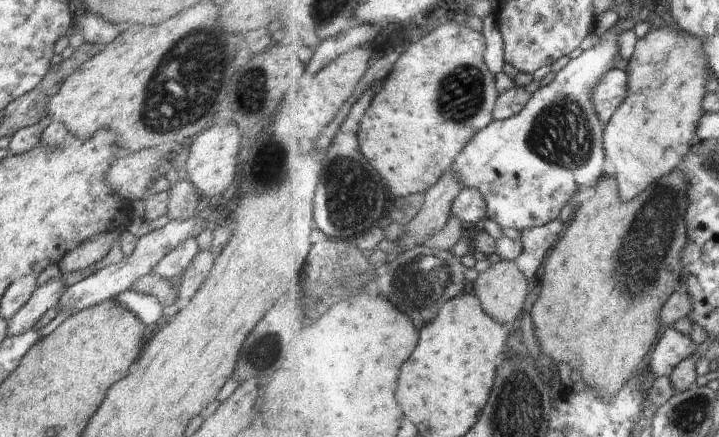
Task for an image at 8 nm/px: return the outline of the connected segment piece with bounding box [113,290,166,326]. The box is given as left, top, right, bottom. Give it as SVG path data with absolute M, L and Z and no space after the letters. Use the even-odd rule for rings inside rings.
M126 290L114 296L113 301L123 309L136 314L146 326L162 324L166 320L162 314L163 306L153 296Z

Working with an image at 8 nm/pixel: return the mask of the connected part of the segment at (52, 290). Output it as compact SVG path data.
M62 273L39 288L36 287L28 302L10 320L7 320L6 338L29 331L50 308L57 306L63 298L64 282L65 274Z

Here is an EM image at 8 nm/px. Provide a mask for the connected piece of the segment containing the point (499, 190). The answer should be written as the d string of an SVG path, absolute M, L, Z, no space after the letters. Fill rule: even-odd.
M616 23L600 36L598 44L591 49L584 51L579 57L570 60L561 71L557 72L556 79L549 85L540 87L533 94L528 106L526 106L518 116L513 116L510 120L495 120L492 122L488 128L481 130L481 132L473 138L473 141L466 147L465 152L458 157L458 160L453 165L453 168L456 168L456 176L460 178L460 182L462 182L465 187L477 188L484 193L489 206L489 219L499 222L503 228L516 228L520 231L535 226L550 224L550 222L554 222L560 218L562 210L568 206L568 203L570 204L572 198L574 198L574 194L576 194L576 192L579 193L578 190L580 190L582 186L590 184L594 187L606 178L606 175L604 174L604 158L606 158L606 152L604 152L604 136L607 124L602 122L601 115L598 114L598 108L594 106L594 94L597 93L598 84L616 70L616 56L620 55L620 40L622 40L622 35L625 32L626 30L621 30Z

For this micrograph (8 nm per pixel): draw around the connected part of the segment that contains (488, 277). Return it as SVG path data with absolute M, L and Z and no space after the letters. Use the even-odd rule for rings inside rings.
M495 258L489 269L479 273L479 277L473 283L473 291L481 298L486 312L492 318L496 318L502 324L514 324L522 318L530 294L530 284L528 284L528 276L517 261Z

